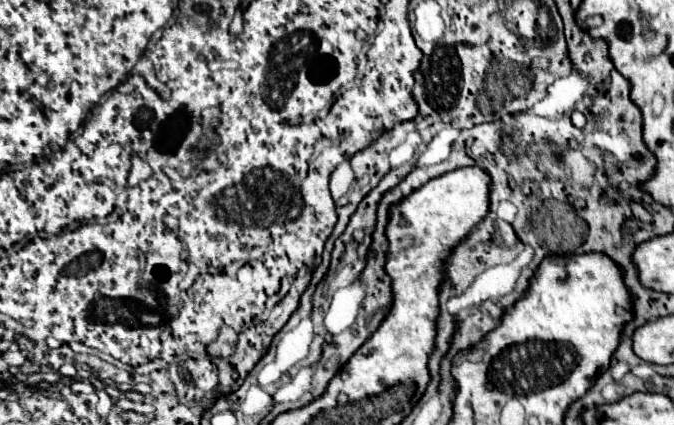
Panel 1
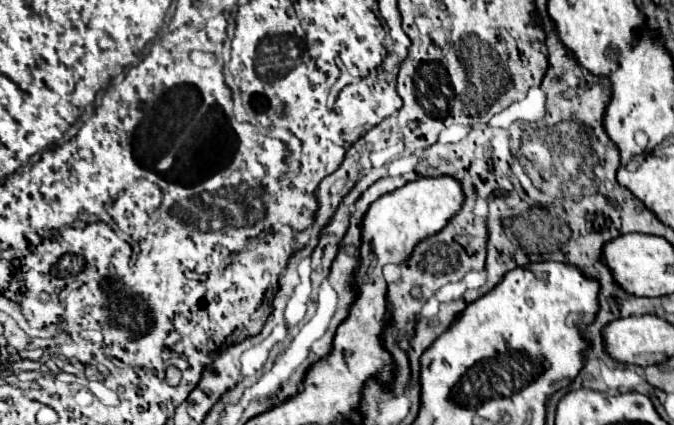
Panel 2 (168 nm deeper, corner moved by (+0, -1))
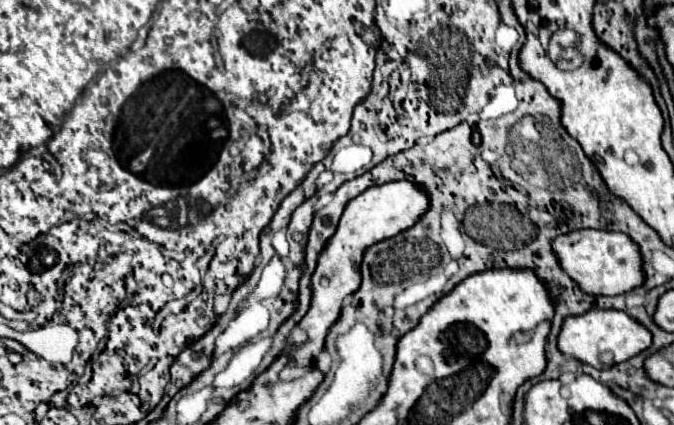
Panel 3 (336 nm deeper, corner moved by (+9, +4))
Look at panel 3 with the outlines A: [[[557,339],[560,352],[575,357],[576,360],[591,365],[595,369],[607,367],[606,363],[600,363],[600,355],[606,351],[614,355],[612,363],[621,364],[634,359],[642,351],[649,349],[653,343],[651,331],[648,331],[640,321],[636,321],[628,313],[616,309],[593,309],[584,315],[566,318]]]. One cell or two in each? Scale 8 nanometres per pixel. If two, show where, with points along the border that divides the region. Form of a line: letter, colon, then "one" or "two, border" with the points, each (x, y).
A: one

